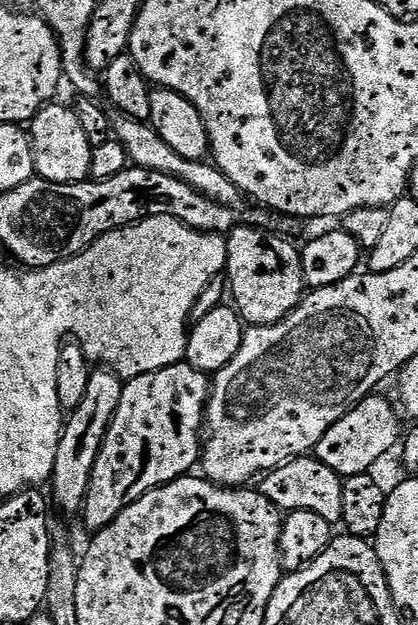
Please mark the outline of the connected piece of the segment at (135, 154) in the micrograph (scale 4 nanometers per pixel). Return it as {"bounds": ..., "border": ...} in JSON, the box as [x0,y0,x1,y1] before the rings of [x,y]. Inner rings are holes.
{"bounds":[113,116,241,207],"border":[[[122,116],[116,117],[113,122],[113,134],[127,150],[128,159],[134,165],[149,168],[153,172],[165,172],[171,176],[177,176],[193,188],[197,188],[197,192],[218,202],[223,202],[226,206],[238,207],[240,205],[241,195],[237,184],[233,184],[233,180],[229,180],[229,176],[225,176],[223,170],[206,161],[194,162],[177,156],[177,152],[173,152],[173,148],[169,148],[169,144],[165,144],[165,140],[161,140],[159,133],[152,130],[146,121]]]}

